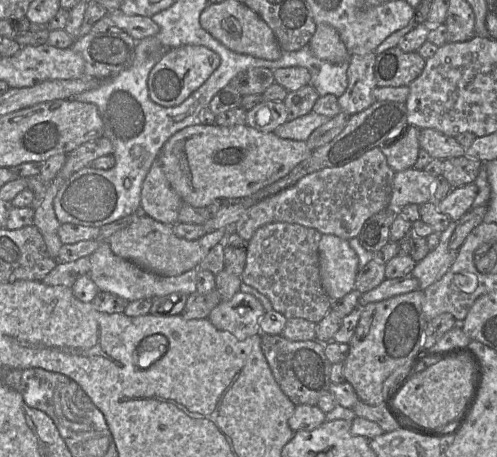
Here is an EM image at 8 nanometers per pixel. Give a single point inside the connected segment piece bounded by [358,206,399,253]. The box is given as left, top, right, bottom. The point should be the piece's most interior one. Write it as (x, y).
(375, 233)

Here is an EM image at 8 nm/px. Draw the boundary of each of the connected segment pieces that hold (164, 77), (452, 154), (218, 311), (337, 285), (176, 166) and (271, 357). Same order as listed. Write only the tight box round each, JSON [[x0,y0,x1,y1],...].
[[149,45,219,107],[419,128,465,159],[207,291,265,340],[319,235,358,300],[158,124,312,207],[261,334,332,405]]

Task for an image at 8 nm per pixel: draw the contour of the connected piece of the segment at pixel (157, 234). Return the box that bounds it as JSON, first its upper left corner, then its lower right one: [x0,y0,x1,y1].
[107,214,225,276]

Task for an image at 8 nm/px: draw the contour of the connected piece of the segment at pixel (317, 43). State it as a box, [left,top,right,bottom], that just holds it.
[309,24,351,64]

